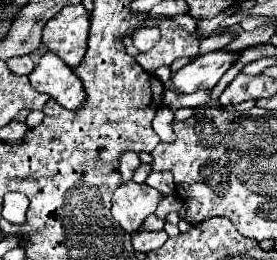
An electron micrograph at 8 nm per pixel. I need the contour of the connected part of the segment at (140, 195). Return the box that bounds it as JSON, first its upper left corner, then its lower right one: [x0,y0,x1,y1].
[112,182,162,234]

